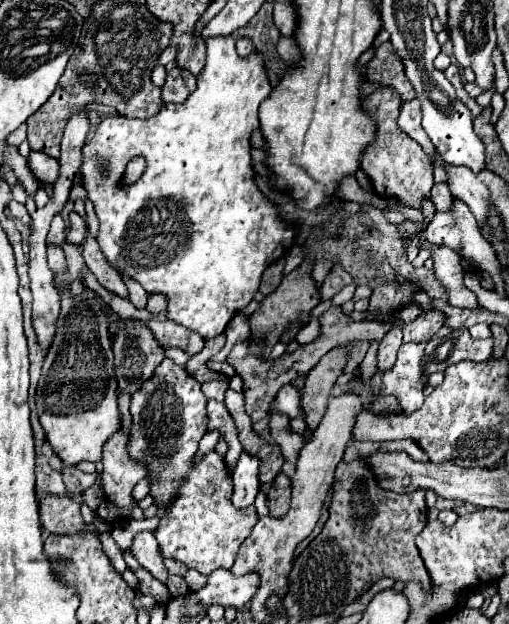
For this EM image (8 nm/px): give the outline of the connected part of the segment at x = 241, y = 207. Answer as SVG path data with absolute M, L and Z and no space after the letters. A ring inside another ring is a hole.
M216 37L216 39L210 39L206 41L206 65L204 69L200 71L198 75L198 89L184 101L184 103L166 103L162 105L160 113L150 117L150 119L128 119L128 117L118 117L118 115L110 115L106 117L94 137L82 147L82 167L80 167L80 179L82 179L82 187L86 189L88 193L88 199L94 203L94 211L98 215L98 223L100 223L100 229L98 229L98 243L100 243L100 249L106 257L106 261L120 273L120 275L128 275L130 279L138 281L148 295L154 295L154 293L160 293L166 297L168 305L166 305L166 313L168 313L168 319L198 333L200 337L204 339L212 339L212 337L218 337L220 333L224 333L224 329L228 327L230 319L242 309L246 307L254 293L258 291L258 285L260 285L260 277L262 277L262 271L266 269L266 265L274 259L280 259L290 247L292 247L292 241L294 241L294 235L296 235L296 225L294 223L282 223L278 219L278 213L276 213L276 207L260 193L260 189L256 187L254 179L252 179L252 167L250 167L250 133L252 129L258 129L258 105L270 95L272 91L272 85L266 77L266 71L264 71L264 61L262 61L262 55L260 53L252 53L250 57L242 59L238 57L236 53L236 47L234 47L234 37ZM132 157L144 157L146 159L146 169L142 173L142 177L124 187L122 181L124 181L124 169L126 169L126 163L132 159ZM98 165L108 165L108 175L104 177L98 169Z

